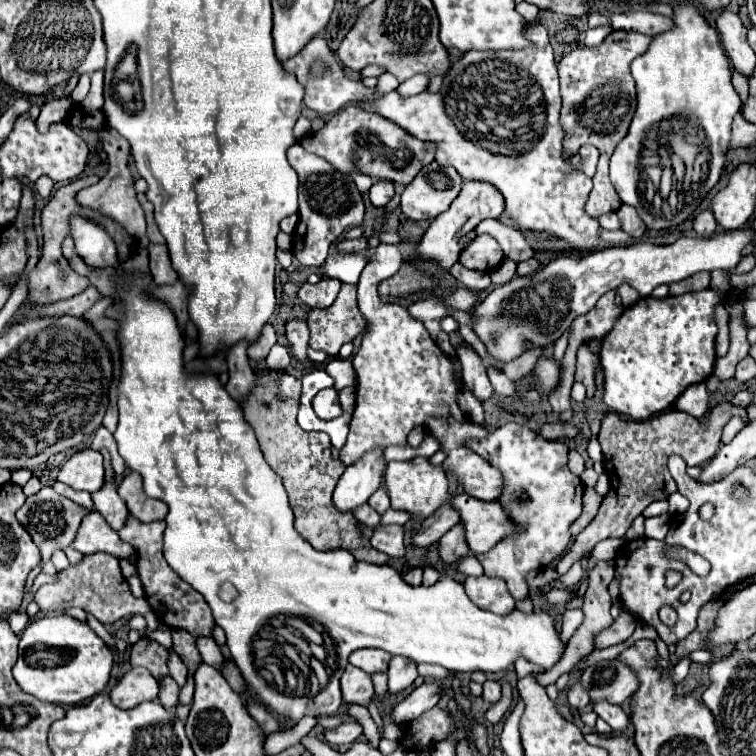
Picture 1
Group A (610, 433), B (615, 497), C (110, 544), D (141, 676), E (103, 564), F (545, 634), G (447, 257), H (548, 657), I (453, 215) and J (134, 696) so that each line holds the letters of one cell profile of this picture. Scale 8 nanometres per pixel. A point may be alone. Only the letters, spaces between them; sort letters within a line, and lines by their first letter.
A B
C
D J
E
F H
G I

